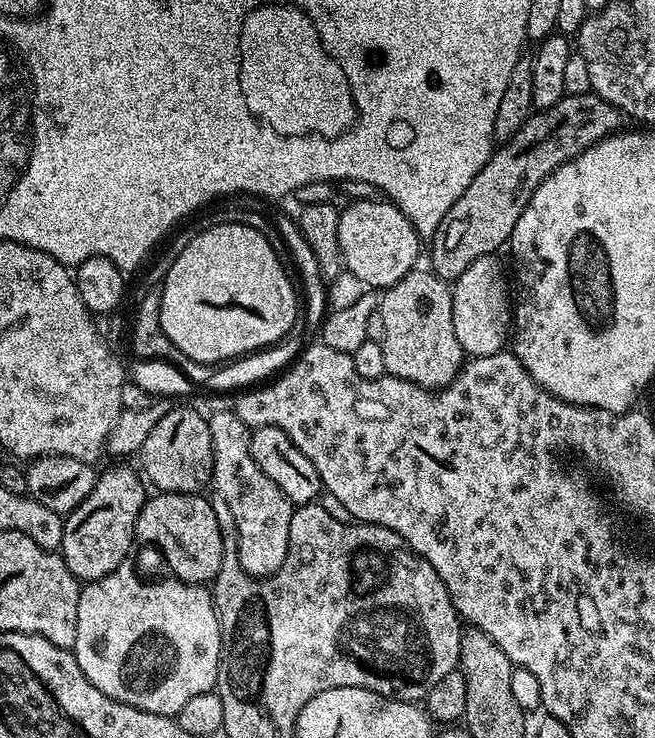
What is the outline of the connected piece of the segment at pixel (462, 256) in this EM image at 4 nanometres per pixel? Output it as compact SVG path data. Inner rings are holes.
M595 92L569 96L565 94L561 100L552 108L541 108L533 111L528 117L528 121L518 130L518 134L511 136L509 140L503 141L488 157L486 166L474 174L474 182L466 186L462 198L450 206L448 216L442 218L438 230L430 238L432 244L432 264L431 271L435 272L441 280L454 282L474 262L483 256L491 256L499 253L499 248L509 243L512 238L514 226L518 226L518 218L522 218L522 210L530 202L534 190L547 177L554 174L566 162L573 160L578 154L582 154L590 146L594 146L599 140L604 140L607 136L614 135L621 131L622 114L610 102L606 102Z

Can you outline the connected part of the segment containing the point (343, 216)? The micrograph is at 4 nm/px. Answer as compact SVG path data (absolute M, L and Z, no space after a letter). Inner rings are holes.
M387 199L353 200L339 209L338 244L346 271L354 274L369 289L383 290L394 286L401 278L417 267L422 238L414 226Z

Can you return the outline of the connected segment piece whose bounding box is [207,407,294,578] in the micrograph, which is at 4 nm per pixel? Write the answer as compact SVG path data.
M224 408L207 417L212 439L212 478L211 487L215 495L226 498L226 506L234 513L234 526L238 530L238 560L248 576L263 578L273 576L286 562L286 550L290 538L290 518L294 511L292 505L262 474L258 462L250 454L251 431L238 418L231 408Z

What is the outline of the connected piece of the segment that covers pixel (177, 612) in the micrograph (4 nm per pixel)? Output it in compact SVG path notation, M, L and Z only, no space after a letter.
M128 562L120 564L118 570L106 574L106 578L87 581L81 587L78 598L78 638L74 649L76 661L82 674L86 674L89 682L98 686L98 690L102 690L102 694L106 694L123 704L134 706L138 710L146 710L150 714L175 717L176 712L182 710L182 706L186 706L186 702L190 702L190 698L213 691L216 686L218 666L220 665L220 627L216 617L216 607L212 601L212 593L203 584L187 584L186 581L175 578L140 580L139 574L130 565L131 563Z

